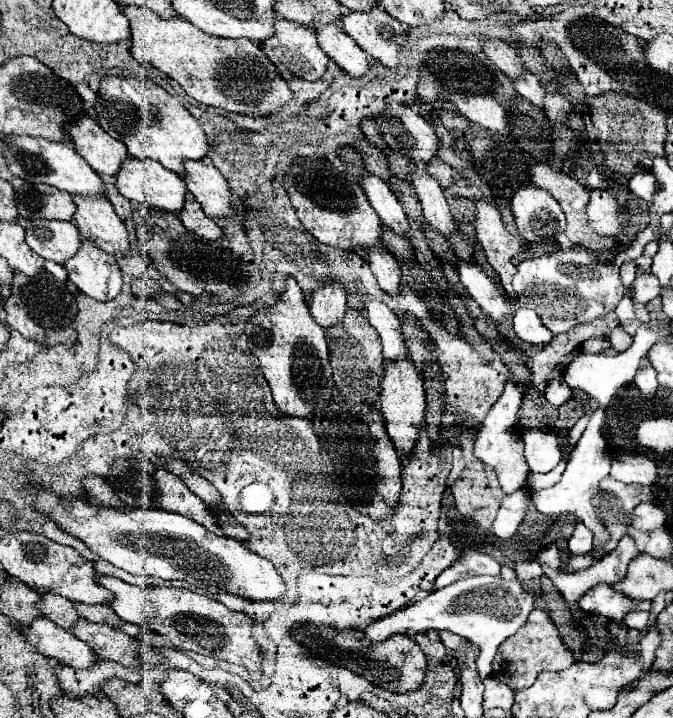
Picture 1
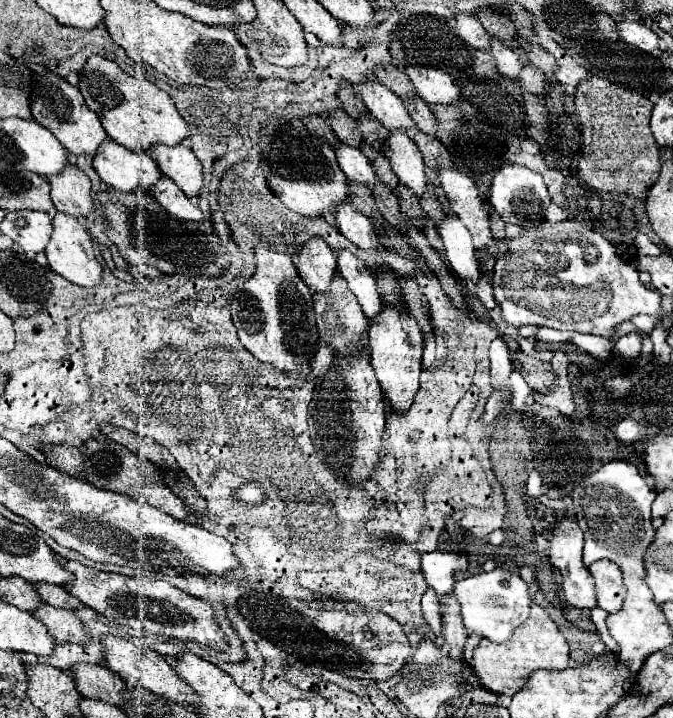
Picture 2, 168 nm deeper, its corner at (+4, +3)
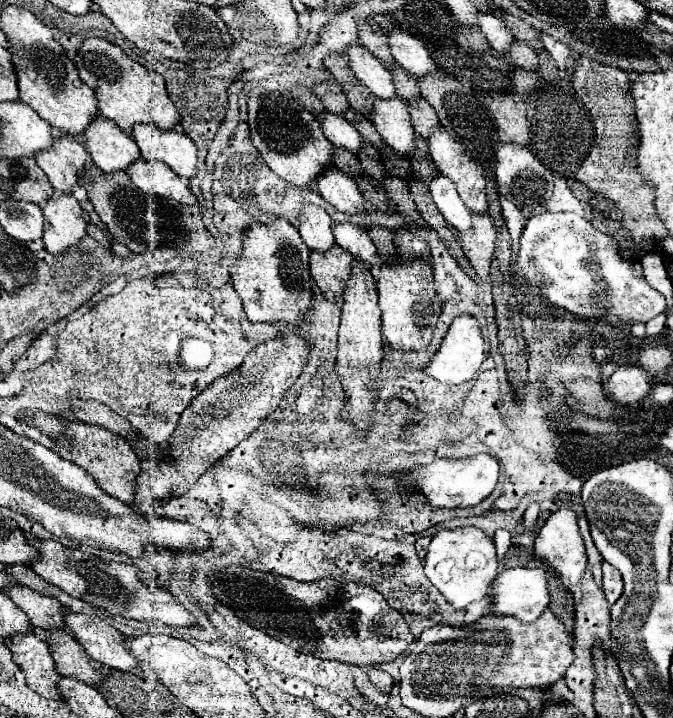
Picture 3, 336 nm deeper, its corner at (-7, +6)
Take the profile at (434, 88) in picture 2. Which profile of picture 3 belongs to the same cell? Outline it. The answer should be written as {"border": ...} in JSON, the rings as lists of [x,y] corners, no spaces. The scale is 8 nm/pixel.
{"border":[[[388,30],[388,46],[394,60],[414,76],[424,76],[436,70],[436,64],[424,44],[404,30]]]}

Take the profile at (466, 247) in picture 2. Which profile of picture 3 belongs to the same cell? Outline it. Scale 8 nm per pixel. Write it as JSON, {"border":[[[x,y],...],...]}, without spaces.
{"border":[[[440,170],[434,172],[430,180],[430,194],[438,210],[454,228],[468,228],[470,226],[470,210],[464,206],[462,198],[456,192],[454,182],[444,176]]]}

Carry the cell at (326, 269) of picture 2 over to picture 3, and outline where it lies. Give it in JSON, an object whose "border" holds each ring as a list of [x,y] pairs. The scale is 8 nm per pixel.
{"border":[[[304,204],[298,216],[298,230],[310,250],[328,250],[332,246],[332,218],[316,204]]]}

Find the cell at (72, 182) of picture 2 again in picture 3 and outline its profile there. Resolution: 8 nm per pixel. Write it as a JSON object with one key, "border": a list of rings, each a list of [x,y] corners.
{"border":[[[54,130],[52,146],[44,152],[36,152],[34,158],[36,164],[50,178],[54,190],[70,194],[74,184],[78,184],[78,172],[84,170],[86,150],[74,136],[56,132],[58,130]]]}

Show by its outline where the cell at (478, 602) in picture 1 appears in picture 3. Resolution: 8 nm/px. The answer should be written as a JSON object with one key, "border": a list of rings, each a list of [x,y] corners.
{"border":[[[536,566],[536,568],[508,568],[504,570],[500,576],[496,576],[496,580],[492,582],[490,588],[490,596],[494,600],[492,610],[496,614],[508,614],[514,616],[522,622],[534,622],[550,604],[550,590],[548,584],[554,578],[552,572],[544,570],[544,566]]]}

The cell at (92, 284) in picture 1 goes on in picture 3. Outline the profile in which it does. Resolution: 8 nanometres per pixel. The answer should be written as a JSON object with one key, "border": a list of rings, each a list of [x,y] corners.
{"border":[[[60,194],[48,198],[40,204],[44,214],[44,234],[42,242],[48,252],[64,252],[64,248],[74,246],[86,234],[86,222],[82,218],[82,208],[72,194]]]}

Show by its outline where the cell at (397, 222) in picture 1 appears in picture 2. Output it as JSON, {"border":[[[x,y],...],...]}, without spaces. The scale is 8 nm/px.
{"border":[[[341,143],[341,147],[337,149],[337,163],[349,181],[367,187],[369,191],[375,189],[377,175],[373,171],[371,163],[367,161],[367,157],[359,149],[353,149],[353,147]]]}

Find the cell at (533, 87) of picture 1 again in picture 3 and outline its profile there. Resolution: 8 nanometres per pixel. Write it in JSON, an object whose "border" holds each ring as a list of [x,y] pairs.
{"border":[[[478,14],[478,26],[482,30],[482,34],[488,38],[490,46],[496,50],[496,52],[502,52],[506,54],[510,44],[514,42],[514,36],[512,32],[504,26],[504,22],[492,14]]]}

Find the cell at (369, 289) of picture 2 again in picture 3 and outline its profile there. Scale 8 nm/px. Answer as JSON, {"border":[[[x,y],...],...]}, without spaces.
{"border":[[[336,222],[332,226],[332,234],[334,234],[336,244],[340,244],[344,250],[348,250],[354,258],[362,260],[372,270],[376,270],[380,266],[374,242],[370,240],[366,230],[354,226],[352,222]]]}

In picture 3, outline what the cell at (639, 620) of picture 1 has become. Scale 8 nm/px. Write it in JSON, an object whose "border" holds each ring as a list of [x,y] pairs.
{"border":[[[608,562],[602,564],[602,572],[604,572],[604,576],[602,576],[604,596],[606,596],[608,604],[614,604],[614,600],[620,598],[620,594],[623,592],[624,584],[622,576],[620,576],[620,572],[618,572],[612,564],[608,564]]]}

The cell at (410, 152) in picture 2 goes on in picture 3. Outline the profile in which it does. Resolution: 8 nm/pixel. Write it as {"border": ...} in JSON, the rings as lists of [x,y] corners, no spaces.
{"border":[[[400,96],[388,100],[378,98],[370,112],[370,120],[382,140],[398,154],[408,156],[414,150],[414,128],[406,110],[406,100]]]}

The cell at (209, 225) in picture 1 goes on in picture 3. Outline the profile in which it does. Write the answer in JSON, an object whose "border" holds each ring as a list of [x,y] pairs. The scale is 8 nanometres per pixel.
{"border":[[[138,158],[126,168],[126,174],[148,194],[158,194],[180,204],[196,204],[196,196],[188,190],[186,180],[174,174],[164,162],[146,162],[144,158]]]}

